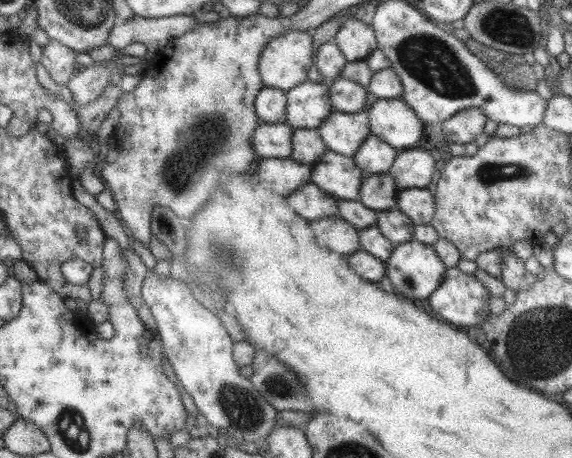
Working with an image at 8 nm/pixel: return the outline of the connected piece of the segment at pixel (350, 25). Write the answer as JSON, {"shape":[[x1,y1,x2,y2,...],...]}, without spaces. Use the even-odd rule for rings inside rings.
{"shape":[[350,16,337,29,335,44,346,62,362,61,377,49,372,26]]}

